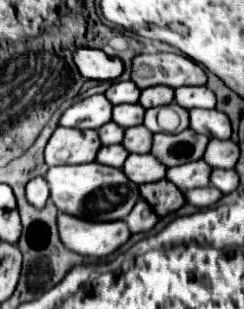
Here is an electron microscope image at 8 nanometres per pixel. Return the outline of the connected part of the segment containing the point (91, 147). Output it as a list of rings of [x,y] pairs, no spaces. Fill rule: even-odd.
[[[58,127],[46,145],[46,163],[50,167],[68,165],[68,163],[76,163],[76,165],[90,163],[94,161],[98,149],[100,149],[100,139],[96,131]]]

